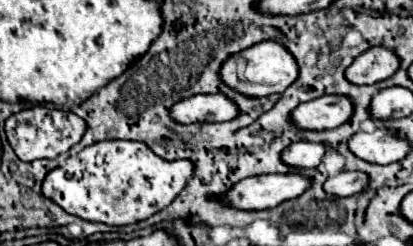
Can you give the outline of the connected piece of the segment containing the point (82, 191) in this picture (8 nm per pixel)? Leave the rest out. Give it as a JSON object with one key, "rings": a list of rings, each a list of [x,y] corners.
{"rings":[[[102,140],[50,170],[42,182],[42,194],[82,220],[126,226],[166,208],[184,190],[192,172],[192,162],[166,162],[142,142]]]}

